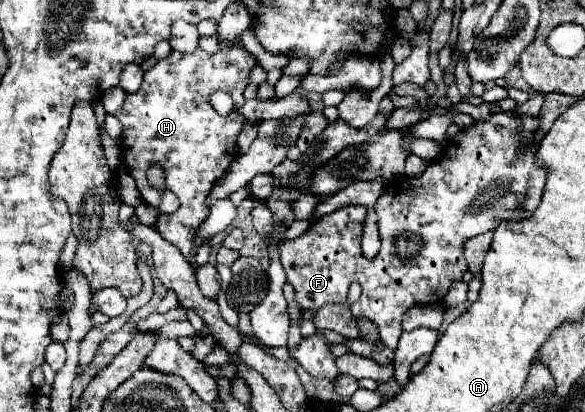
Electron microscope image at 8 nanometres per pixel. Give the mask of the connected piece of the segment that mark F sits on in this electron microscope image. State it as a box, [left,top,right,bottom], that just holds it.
[278,112,546,350]

